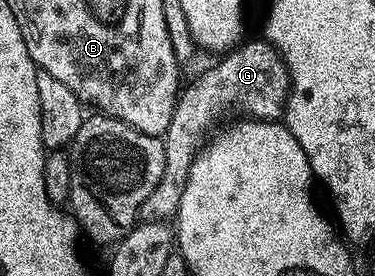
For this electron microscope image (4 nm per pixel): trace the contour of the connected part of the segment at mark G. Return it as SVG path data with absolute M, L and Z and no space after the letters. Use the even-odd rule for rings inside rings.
M244 39L238 46L220 55L212 68L205 69L188 88L186 85L180 91L173 118L169 118L169 130L161 137L165 146L165 174L161 174L157 190L145 198L141 213L144 221L166 221L178 213L181 194L185 190L195 155L216 127L214 124L218 116L239 111L238 115L243 118L278 121L284 115L289 91L287 67L266 39L258 39Z

